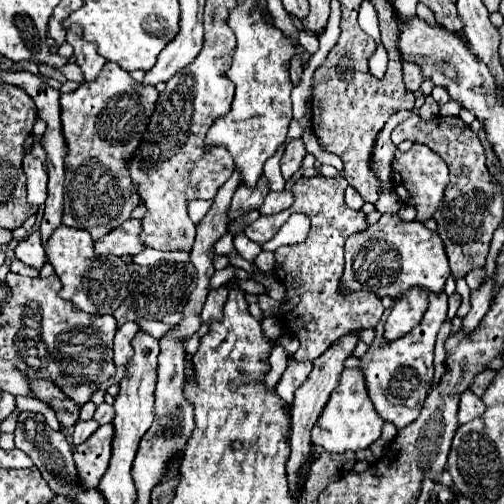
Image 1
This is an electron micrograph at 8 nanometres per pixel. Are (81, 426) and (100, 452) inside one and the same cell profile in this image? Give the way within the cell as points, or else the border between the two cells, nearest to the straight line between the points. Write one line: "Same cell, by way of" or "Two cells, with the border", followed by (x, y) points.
Two cells, with the border (73, 446), (78, 446), (84, 443), (84, 441), (86, 441), (88, 437), (91, 437), (101, 427), (101, 424)

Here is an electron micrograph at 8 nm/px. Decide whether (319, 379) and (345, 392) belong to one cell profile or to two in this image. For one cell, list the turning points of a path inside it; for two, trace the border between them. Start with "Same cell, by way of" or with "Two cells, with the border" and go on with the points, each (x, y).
Two cells, with the border (313, 446), (311, 440), (312, 429), (316, 421), (318, 421), (322, 409), (330, 400), (330, 395), (338, 386), (339, 378), (345, 368)

